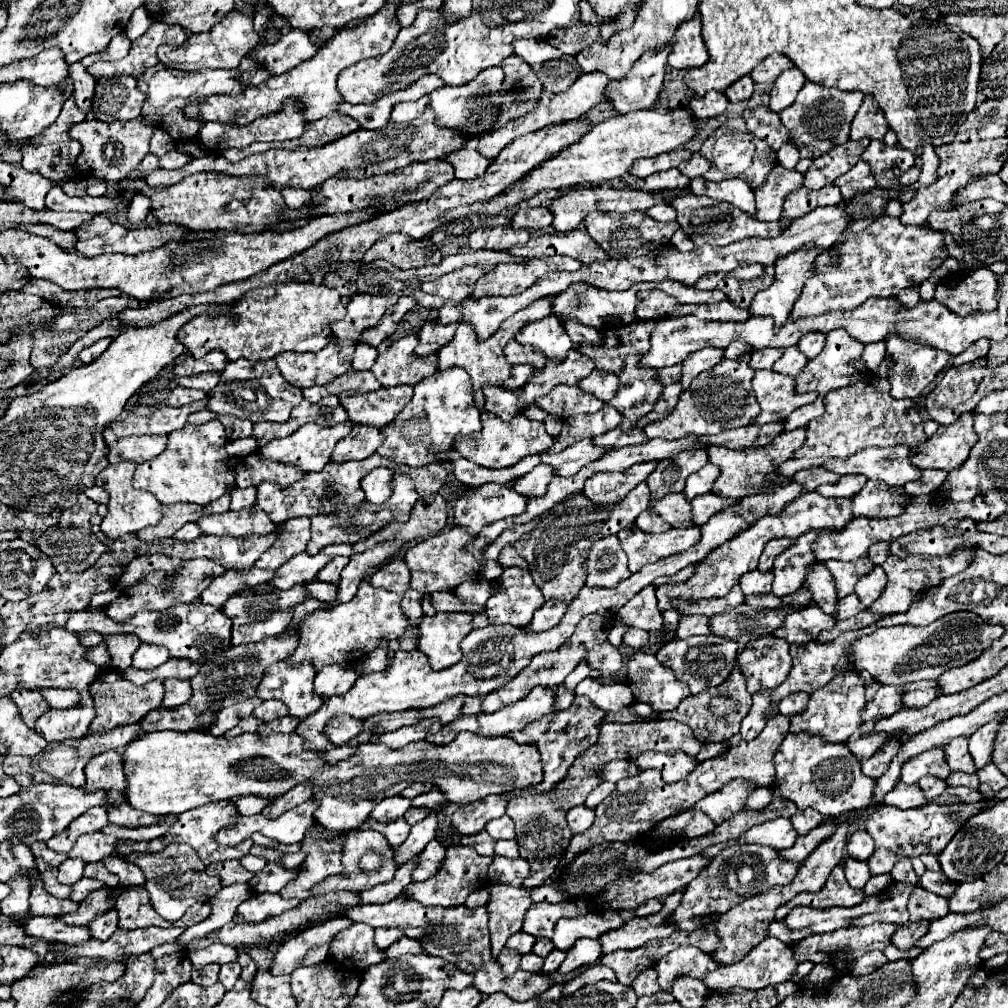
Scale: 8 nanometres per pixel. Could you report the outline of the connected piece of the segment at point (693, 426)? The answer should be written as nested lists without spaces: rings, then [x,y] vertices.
[[[743,354],[735,360],[721,360],[717,368],[711,368],[709,372],[701,372],[691,384],[689,390],[681,392],[677,406],[673,412],[669,412],[665,418],[651,422],[645,428],[647,438],[663,438],[663,440],[677,440],[691,434],[719,434],[723,430],[741,428],[747,424],[753,424],[757,418],[757,400],[751,390],[751,378],[753,368],[747,364],[749,354]]]

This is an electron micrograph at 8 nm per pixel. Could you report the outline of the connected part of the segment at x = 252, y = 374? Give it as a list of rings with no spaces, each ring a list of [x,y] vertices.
[[[273,358],[269,360],[235,360],[225,366],[221,372],[221,382],[217,388],[209,392],[209,410],[217,414],[231,414],[243,420],[261,422],[287,422],[291,410],[303,400],[301,388],[293,388],[293,384],[285,384],[285,378],[281,376],[277,364]]]

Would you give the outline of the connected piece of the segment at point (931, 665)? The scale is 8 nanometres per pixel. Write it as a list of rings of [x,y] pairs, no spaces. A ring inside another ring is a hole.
[[[951,612],[929,626],[901,624],[877,628],[873,634],[863,636],[853,644],[851,660],[859,672],[867,670],[881,684],[901,686],[917,680],[935,680],[945,670],[965,666],[969,660],[981,656],[981,652],[989,648],[993,640],[1001,638],[1003,632],[1003,626],[985,624],[985,620],[973,612]]]

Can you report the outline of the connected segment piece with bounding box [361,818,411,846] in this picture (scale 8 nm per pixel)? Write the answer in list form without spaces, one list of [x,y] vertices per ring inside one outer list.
[[[369,818],[361,828],[363,830],[377,830],[389,840],[391,846],[399,846],[409,836],[411,826],[405,822],[405,818],[397,818],[397,820],[391,820],[391,822],[377,822],[377,820]]]

